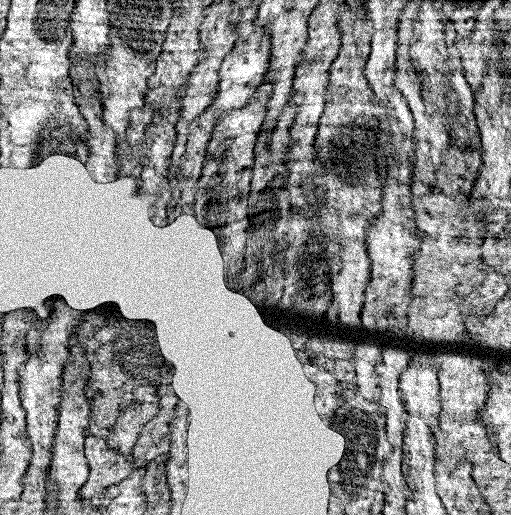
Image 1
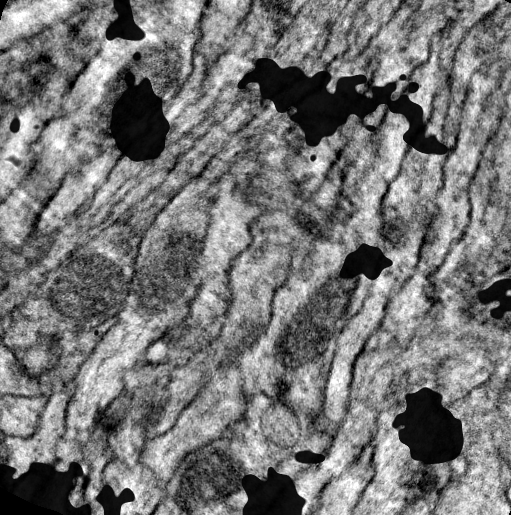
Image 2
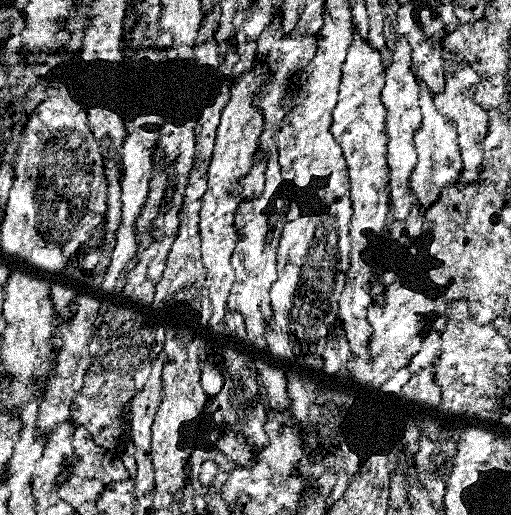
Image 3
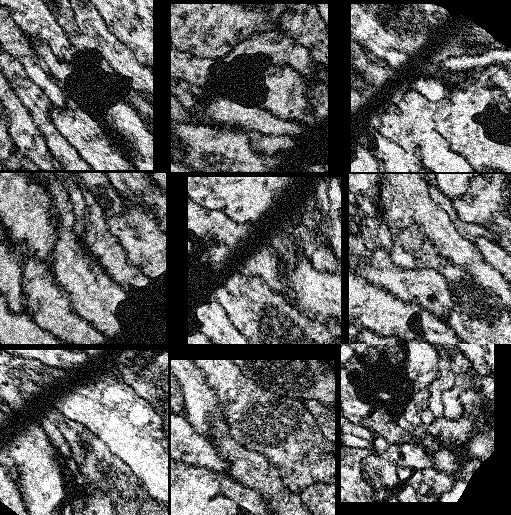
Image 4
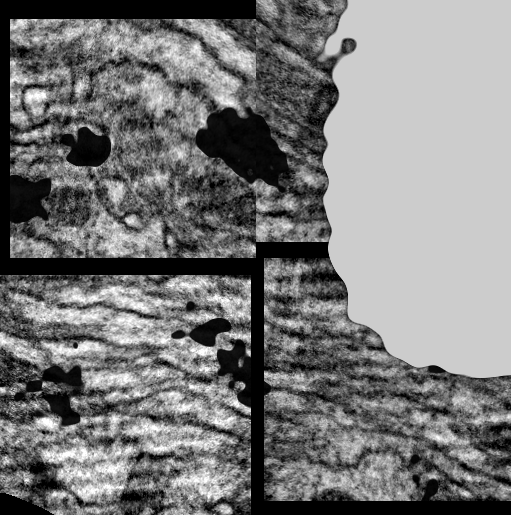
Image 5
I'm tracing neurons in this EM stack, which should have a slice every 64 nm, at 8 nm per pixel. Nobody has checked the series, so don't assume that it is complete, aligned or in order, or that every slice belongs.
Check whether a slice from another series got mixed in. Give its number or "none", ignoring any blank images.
none

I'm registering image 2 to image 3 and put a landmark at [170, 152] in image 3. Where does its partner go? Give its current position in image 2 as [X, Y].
[242, 102]

